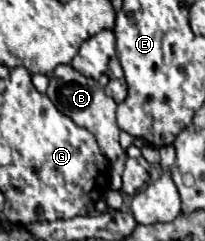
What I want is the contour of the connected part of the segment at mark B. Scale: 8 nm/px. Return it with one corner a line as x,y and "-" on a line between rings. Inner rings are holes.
60,65
50,75
50,83
48,83
46,95
50,97
50,101
56,105
56,109
60,113
64,113
66,117
70,117
78,127
88,129
96,137
102,153
110,161
114,161
122,153
122,147
118,143
120,129
116,125
116,103
114,103
114,99
110,99
104,93
104,87
96,79
82,75
80,71
76,71
70,65

